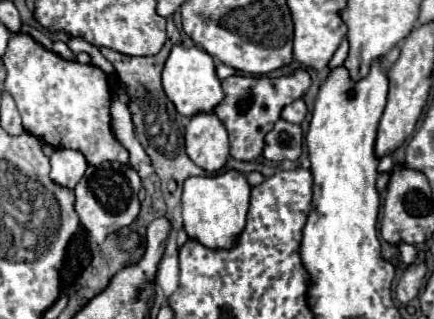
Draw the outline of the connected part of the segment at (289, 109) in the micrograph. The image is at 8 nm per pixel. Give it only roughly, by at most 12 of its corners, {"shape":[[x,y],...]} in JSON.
{"shape":[[303,99],[293,101],[281,111],[289,123],[301,123],[305,119]]}

